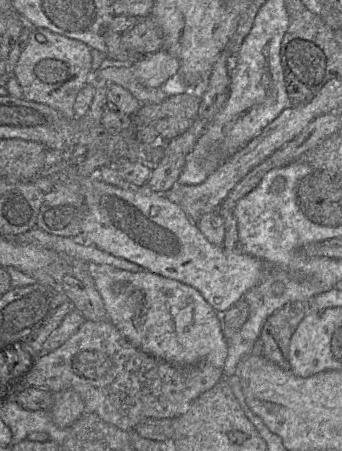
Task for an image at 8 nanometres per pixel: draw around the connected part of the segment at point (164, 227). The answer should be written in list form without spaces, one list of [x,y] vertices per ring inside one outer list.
[[[95,176],[81,177],[79,188],[86,203],[81,240],[116,257],[133,262],[145,271],[195,288],[218,314],[227,311],[242,299],[267,272],[267,265],[262,260],[246,253],[232,253],[223,246],[210,243],[196,223],[191,221],[182,208],[171,201],[165,193],[154,192],[147,185],[124,189],[107,184]]]

